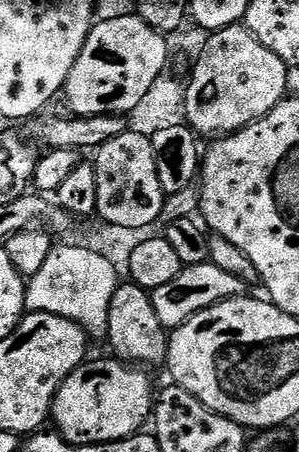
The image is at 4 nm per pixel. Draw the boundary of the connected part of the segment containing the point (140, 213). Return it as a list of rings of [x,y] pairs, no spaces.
[[[128,132],[100,146],[94,155],[97,172],[97,214],[106,225],[140,228],[161,216],[165,195],[157,180],[150,137]]]

